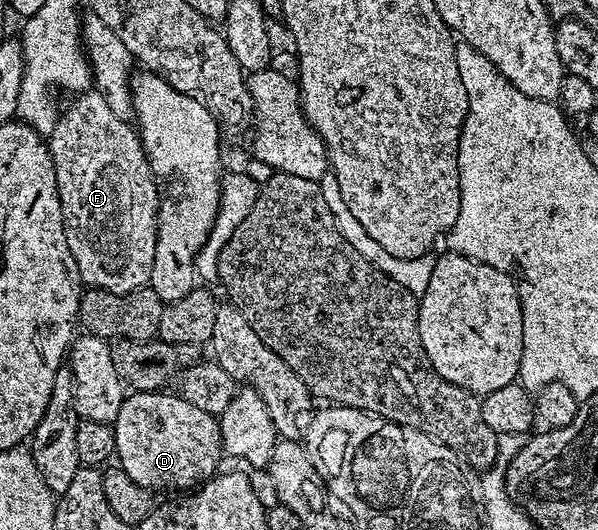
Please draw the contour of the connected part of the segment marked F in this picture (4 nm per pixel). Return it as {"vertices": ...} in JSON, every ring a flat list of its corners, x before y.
{"vertices":[[89,89,73,99,76,100,68,108,59,112,57,123,46,139,54,161,66,241,85,288,97,287,119,295,130,293,139,287,147,287,154,269,156,218,162,198,158,180,148,165,135,126,128,119,120,119,118,113,106,105,99,91]]}

